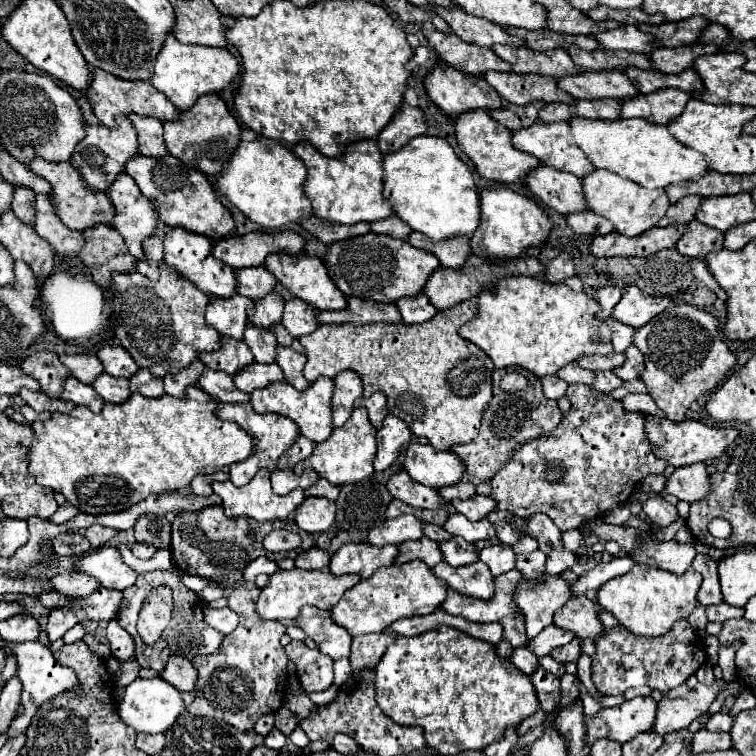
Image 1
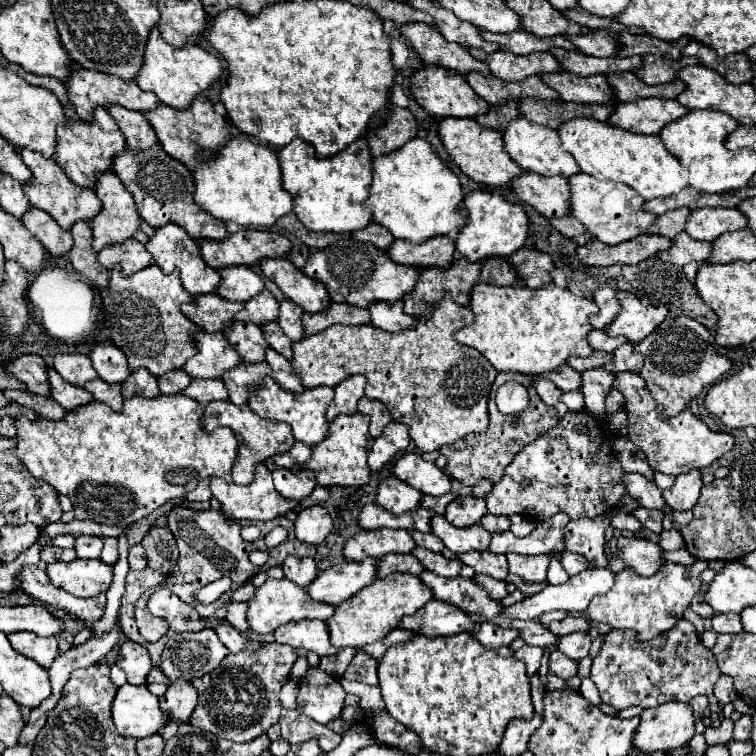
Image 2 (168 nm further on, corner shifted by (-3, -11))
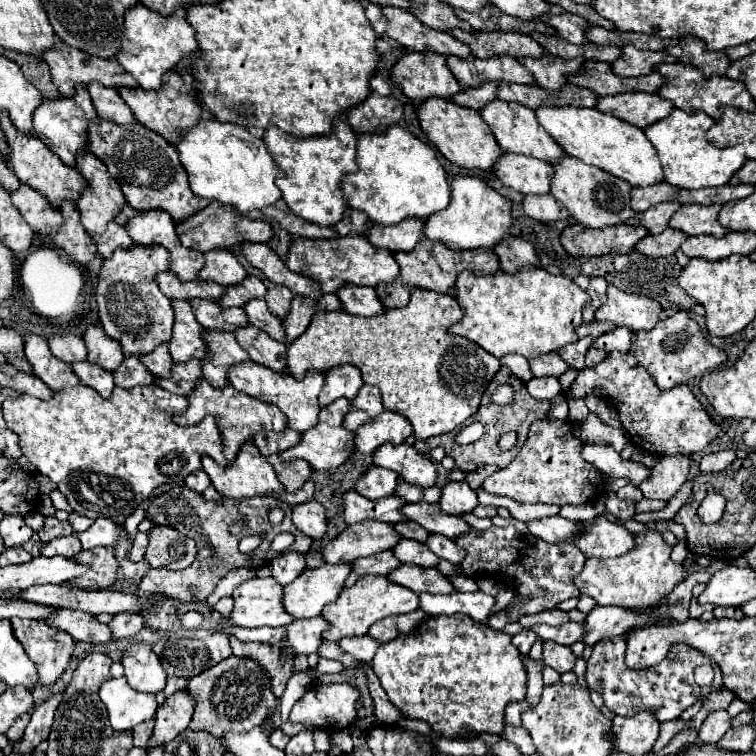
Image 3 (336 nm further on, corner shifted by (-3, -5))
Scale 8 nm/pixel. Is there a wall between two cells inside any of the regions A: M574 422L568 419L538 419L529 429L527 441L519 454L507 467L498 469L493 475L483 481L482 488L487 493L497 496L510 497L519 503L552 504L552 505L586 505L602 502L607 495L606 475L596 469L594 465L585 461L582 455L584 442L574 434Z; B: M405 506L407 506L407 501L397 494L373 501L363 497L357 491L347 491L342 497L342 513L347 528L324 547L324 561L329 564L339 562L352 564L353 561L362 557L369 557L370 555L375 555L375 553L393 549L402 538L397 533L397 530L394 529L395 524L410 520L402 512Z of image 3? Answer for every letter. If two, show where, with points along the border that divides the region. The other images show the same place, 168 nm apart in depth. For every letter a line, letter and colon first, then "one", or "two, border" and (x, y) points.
A: one
B: two, border (394, 525), (368, 519), (347, 526)

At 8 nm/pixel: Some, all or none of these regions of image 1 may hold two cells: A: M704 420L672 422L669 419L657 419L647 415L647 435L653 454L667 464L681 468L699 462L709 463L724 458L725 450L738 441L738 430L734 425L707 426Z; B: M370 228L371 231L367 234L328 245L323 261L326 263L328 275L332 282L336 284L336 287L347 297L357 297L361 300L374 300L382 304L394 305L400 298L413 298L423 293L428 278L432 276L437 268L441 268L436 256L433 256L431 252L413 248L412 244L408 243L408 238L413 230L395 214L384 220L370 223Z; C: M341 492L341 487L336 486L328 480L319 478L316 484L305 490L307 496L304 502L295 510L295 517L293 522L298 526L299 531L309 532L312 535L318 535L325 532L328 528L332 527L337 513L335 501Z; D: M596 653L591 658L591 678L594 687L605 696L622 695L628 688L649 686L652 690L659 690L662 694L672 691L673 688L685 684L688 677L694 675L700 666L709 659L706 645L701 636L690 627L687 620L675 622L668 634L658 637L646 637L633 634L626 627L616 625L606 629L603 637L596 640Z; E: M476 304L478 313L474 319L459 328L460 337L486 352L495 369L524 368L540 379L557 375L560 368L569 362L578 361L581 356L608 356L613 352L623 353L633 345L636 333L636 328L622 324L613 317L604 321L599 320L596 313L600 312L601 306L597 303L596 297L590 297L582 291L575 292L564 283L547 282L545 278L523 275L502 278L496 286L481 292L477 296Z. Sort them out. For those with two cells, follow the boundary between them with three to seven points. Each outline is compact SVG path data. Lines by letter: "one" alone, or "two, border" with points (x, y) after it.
A: one
B: two, border (370, 231), (391, 235), (407, 241)
C: two, border (307, 497), (327, 497), (334, 502)
D: one
E: two, border (603, 322), (610, 329), (611, 346), (614, 351)

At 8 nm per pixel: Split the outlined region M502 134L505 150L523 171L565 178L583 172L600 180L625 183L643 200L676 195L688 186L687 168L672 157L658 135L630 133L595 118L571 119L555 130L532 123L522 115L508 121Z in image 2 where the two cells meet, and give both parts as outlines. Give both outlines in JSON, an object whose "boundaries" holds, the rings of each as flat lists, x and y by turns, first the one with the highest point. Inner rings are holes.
{"boundaries":[[[519,115,511,119,502,129,504,147,511,159,523,171,533,171,539,175,571,177,580,172,575,159,562,151,555,129,537,125]],[[595,118,571,119,561,123,556,131,562,151,575,159,580,172,600,180,625,183,643,200,676,195,688,186,687,168,672,157,658,135,630,133]]]}

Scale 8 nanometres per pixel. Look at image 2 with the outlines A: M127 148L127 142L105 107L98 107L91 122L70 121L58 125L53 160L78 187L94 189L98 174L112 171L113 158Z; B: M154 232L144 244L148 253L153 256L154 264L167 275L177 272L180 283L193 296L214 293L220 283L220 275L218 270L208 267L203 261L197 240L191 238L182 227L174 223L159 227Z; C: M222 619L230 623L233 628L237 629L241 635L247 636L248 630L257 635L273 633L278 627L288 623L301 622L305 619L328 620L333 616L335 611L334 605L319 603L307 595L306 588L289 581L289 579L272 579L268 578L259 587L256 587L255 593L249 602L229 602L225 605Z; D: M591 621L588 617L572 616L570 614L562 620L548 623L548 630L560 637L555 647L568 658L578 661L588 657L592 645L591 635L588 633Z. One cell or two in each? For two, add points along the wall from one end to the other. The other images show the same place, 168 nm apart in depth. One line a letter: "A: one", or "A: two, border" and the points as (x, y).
A: one
B: one
C: two, border (247, 602), (245, 617), (248, 629)
D: two, border (587, 632), (583, 630), (574, 631), (560, 637)

